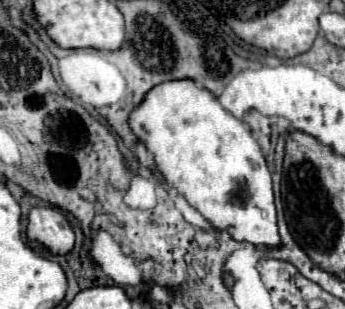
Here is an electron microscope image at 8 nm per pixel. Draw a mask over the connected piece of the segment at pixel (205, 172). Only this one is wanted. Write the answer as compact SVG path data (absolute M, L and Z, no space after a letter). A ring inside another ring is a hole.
M189 79L161 83L153 87L145 101L131 113L129 125L141 143L145 143L145 147L155 155L157 169L165 175L165 179L187 199L189 205L193 205L207 221L211 221L215 229L227 231L235 241L253 243L257 247L265 245L271 249L281 247L271 173L261 147L251 131L229 111L225 111L207 89L197 87Z

